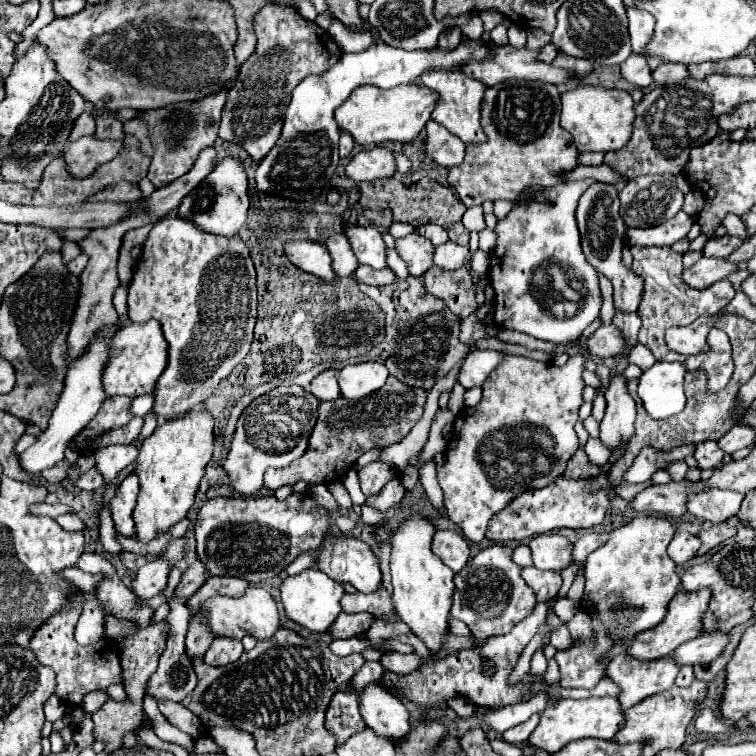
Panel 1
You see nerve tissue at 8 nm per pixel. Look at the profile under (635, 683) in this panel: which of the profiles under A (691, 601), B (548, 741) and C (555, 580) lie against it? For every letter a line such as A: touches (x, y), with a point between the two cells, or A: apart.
A: touches (646, 660)
B: touches (619, 704)
C: apart

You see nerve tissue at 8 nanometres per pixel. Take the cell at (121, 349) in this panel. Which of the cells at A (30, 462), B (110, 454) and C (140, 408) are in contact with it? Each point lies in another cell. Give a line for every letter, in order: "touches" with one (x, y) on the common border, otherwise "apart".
A: touches (103, 369)
B: apart
C: touches (141, 395)

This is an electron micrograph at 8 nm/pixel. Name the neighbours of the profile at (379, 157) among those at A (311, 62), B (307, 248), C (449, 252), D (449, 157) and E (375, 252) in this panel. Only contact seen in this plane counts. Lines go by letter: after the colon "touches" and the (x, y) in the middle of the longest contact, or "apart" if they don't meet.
A: apart
B: apart
C: apart
D: apart
E: apart

